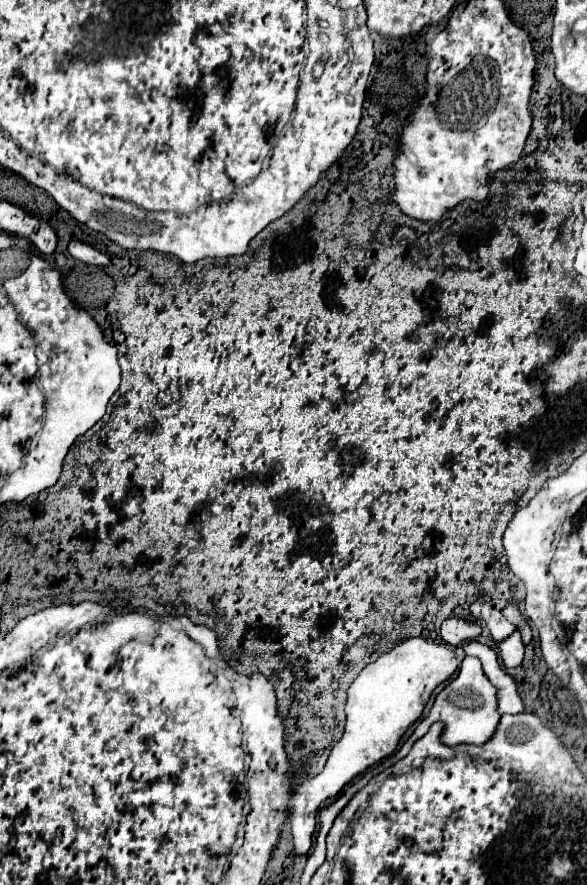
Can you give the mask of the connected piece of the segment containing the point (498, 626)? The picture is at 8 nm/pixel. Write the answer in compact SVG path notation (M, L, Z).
M473 603L471 605L471 613L475 619L481 619L487 623L487 629L491 631L491 637L493 641L501 641L505 639L509 633L515 631L515 627L503 617L501 611L493 609L491 605L485 605L485 603Z

